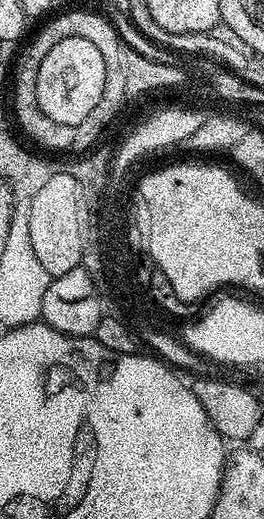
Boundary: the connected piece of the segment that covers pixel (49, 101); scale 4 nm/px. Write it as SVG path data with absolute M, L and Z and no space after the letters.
M68 37L51 51L47 51L47 59L39 63L39 83L37 98L39 107L43 107L43 115L55 123L78 125L83 123L95 111L105 86L105 63L103 55L95 48L95 43L79 37Z

